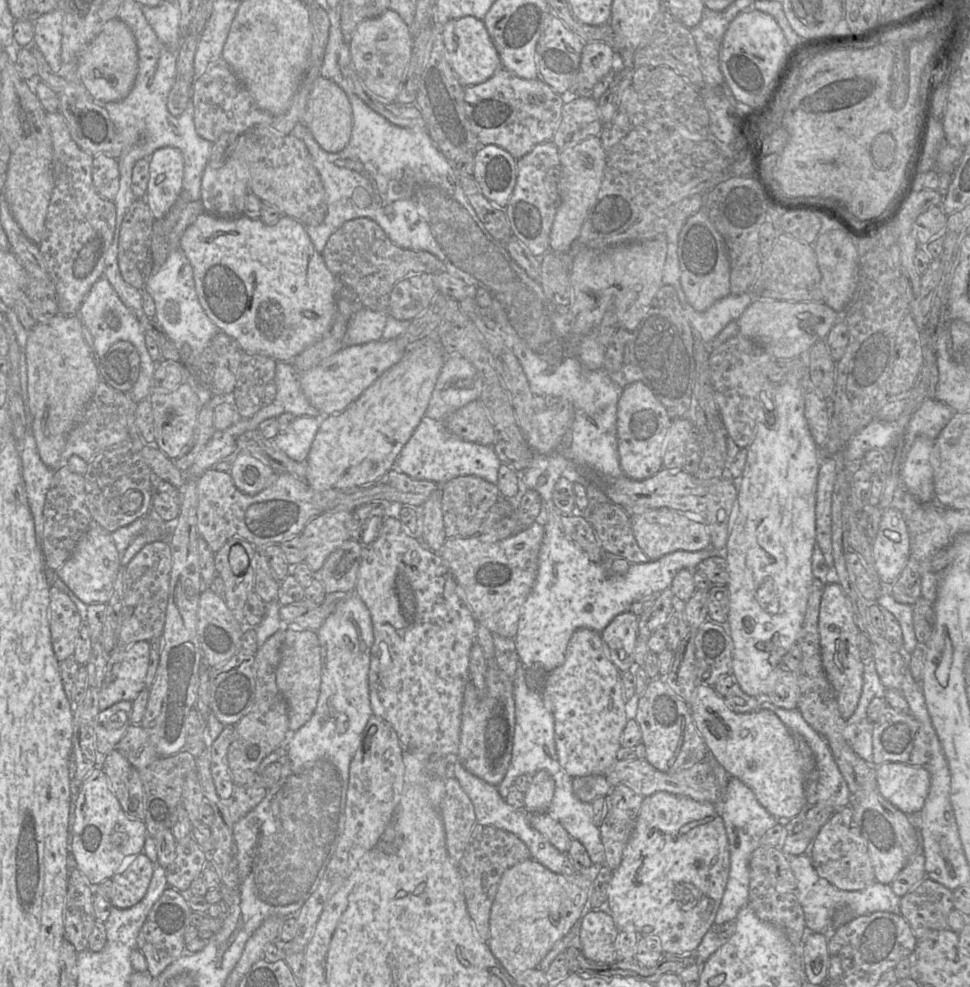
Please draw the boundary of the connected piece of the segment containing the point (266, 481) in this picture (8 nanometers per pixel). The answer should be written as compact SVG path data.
M238 452L229 471L232 480L241 492L255 495L269 487L277 473L247 452Z

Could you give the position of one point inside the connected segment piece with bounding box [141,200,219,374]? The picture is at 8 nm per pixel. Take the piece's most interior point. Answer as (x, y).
(177, 309)

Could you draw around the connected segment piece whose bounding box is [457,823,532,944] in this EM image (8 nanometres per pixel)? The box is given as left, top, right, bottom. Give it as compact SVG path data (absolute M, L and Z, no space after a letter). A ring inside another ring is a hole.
M476 823L473 827L465 852L458 863L457 872L475 932L478 938L487 944L490 911L503 873L531 858L529 848L515 834L490 825Z

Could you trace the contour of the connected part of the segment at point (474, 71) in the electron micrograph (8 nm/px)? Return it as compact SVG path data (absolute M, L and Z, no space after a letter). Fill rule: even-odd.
M466 16L459 19L452 19L442 27L443 41L446 48L447 59L457 75L459 83L463 87L473 86L487 81L499 68L503 68L499 54L489 36L483 20L473 16Z

